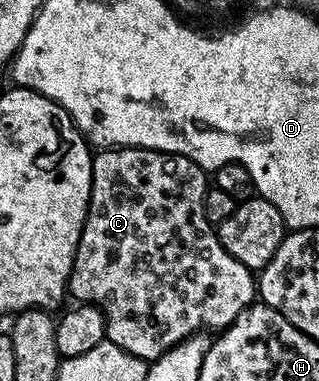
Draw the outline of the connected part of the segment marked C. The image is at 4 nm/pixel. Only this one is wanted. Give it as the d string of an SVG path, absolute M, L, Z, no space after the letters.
M139 146L120 148L101 148L93 154L93 187L89 197L89 207L85 223L79 236L77 251L73 257L73 267L69 273L68 293L78 299L78 303L87 306L98 306L105 313L105 337L108 341L119 344L123 352L152 360L163 356L171 347L179 345L184 338L205 332L220 332L230 326L248 306L254 305L259 294L254 271L249 270L239 260L235 260L223 248L217 239L215 227L209 223L203 212L203 200L207 189L207 174L199 164L195 164L182 154L165 154L162 150L142 150Z

